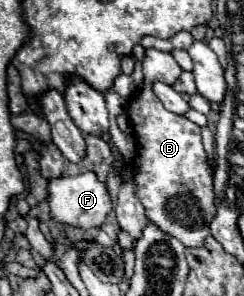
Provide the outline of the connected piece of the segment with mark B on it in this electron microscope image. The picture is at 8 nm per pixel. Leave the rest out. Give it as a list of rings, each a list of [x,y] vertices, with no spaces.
[[[148,48],[146,58],[142,60],[142,74],[144,86],[128,106],[128,118],[132,122],[134,134],[138,136],[138,154],[134,160],[136,196],[146,208],[148,220],[158,226],[158,230],[176,238],[188,248],[200,248],[210,236],[208,226],[216,216],[212,188],[214,172],[202,146],[202,128],[184,116],[168,112],[152,90],[154,82],[174,84],[182,74],[182,68],[176,64],[172,54]]]

